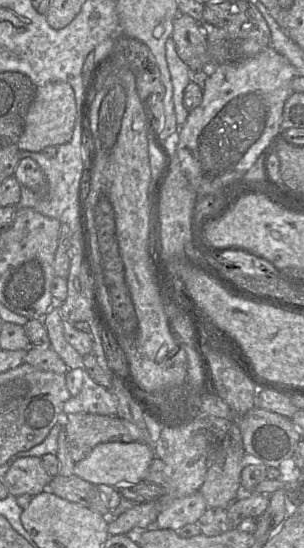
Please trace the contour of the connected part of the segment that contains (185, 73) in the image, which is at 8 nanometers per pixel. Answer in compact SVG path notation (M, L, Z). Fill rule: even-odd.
M172 37L166 40L165 54L173 86L173 104L176 122L180 127L184 125L189 114L189 111L184 106L183 97L185 88L191 82L192 70L178 56Z

